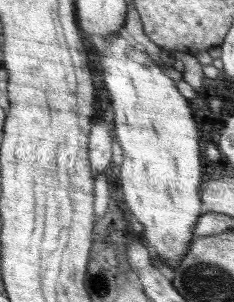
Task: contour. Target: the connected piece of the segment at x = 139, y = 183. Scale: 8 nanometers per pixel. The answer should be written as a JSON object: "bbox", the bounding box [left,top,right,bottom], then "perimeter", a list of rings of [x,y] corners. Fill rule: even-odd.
{"bbox":[98,32,203,274],"perimeter":[[[123,32],[105,39],[105,49],[98,52],[99,62],[103,68],[105,90],[111,96],[111,108],[115,126],[115,137],[123,149],[123,164],[119,174],[122,199],[131,212],[144,226],[144,236],[149,245],[155,248],[157,255],[167,265],[166,273],[170,274],[181,259],[187,254],[193,239],[193,229],[200,218],[201,198],[199,186],[202,184],[203,138],[193,119],[189,102],[177,89],[173,81],[147,53],[131,46]]]}

